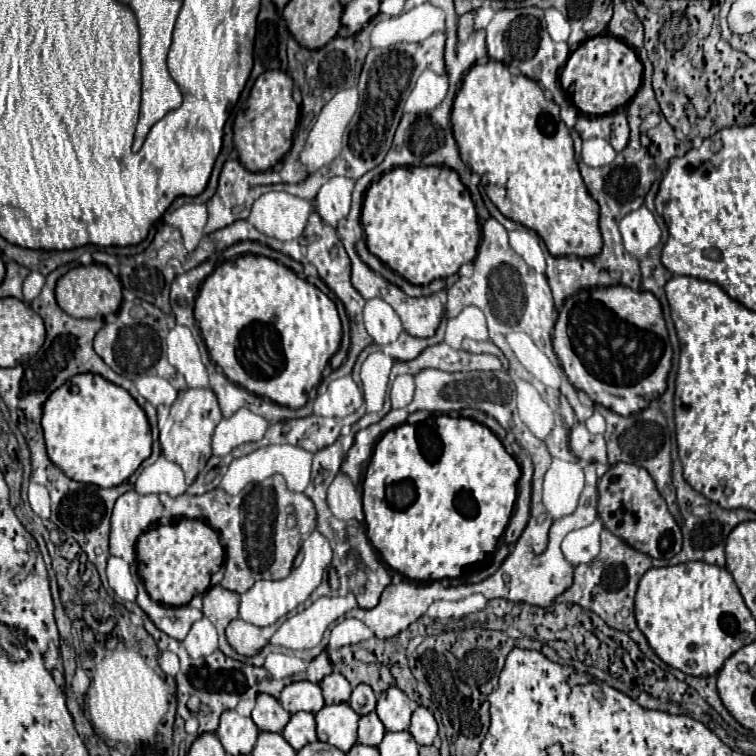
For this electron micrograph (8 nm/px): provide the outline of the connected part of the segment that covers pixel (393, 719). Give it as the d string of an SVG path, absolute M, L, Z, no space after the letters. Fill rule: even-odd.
M390 686L384 690L376 704L376 714L390 732L408 730L410 726L410 714L412 714L412 700L396 686Z

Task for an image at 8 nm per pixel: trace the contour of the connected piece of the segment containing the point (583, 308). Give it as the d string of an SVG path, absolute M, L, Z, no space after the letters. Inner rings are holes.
M622 284L578 290L564 300L552 342L570 384L576 390L586 392L596 404L602 404L620 416L630 416L642 408L648 408L666 390L666 380L672 368L672 346L660 302L652 292L632 290Z

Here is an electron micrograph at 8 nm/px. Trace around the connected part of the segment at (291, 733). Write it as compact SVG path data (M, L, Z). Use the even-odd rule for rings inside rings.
M296 712L290 716L290 722L286 724L286 728L282 730L282 736L286 738L286 742L294 748L300 750L302 746L316 742L316 722L314 722L314 714L312 712Z

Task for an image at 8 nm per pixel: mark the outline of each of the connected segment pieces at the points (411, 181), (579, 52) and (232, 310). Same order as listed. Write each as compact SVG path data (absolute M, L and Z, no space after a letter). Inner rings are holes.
M400 166L384 172L370 184L364 196L360 220L368 250L412 284L430 284L432 280L456 274L462 264L474 260L480 242L480 224L470 192L462 184L458 172L446 166Z
M602 34L584 40L570 54L560 74L560 82L564 92L574 102L574 106L578 106L580 112L590 116L602 116L626 106L634 98L642 82L642 64L634 48L630 48L626 42L612 34Z
M244 254L216 266L200 286L194 304L194 318L200 326L210 358L222 366L224 374L232 382L288 408L302 408L306 404L310 390L318 386L322 370L336 354L342 338L336 304L322 290L296 276L284 264L254 254Z

